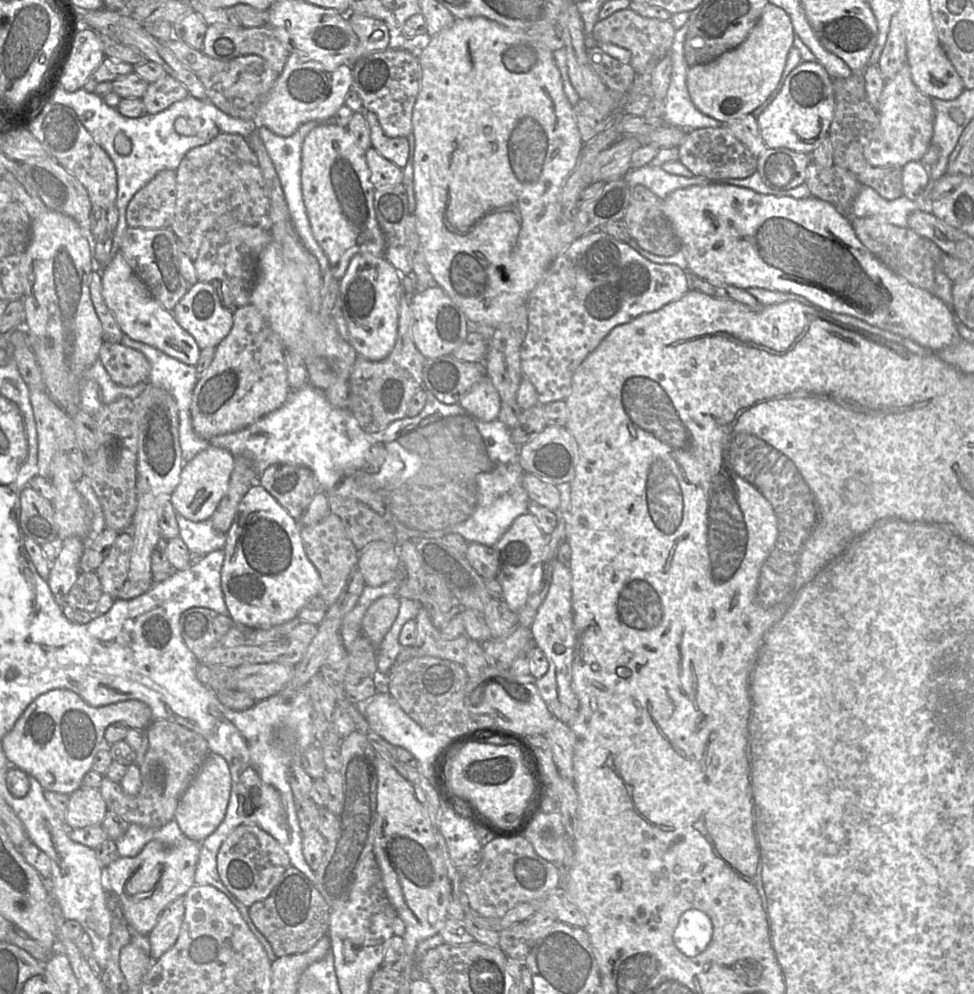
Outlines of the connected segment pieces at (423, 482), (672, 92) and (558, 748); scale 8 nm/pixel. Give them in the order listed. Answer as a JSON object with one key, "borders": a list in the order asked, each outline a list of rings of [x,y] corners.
{"borders":[[[[309,381],[296,392],[292,393],[289,399],[279,408],[262,416],[252,424],[234,432],[213,436],[211,438],[203,438],[193,429],[190,410],[182,410],[182,419],[180,443],[185,462],[190,461],[207,447],[215,446],[228,450],[234,457],[248,457],[259,473],[276,463],[305,466],[313,472],[320,486],[320,492],[360,501],[389,522],[395,530],[395,545],[397,547],[408,540],[442,538],[445,535],[453,533],[461,535],[469,544],[476,542],[493,547],[509,529],[513,521],[528,510],[529,499],[522,482],[525,471],[519,457],[519,446],[515,445],[511,440],[511,429],[498,419],[490,422],[478,421],[469,415],[458,403],[447,405],[440,402],[431,394],[428,394],[426,404],[418,415],[395,420],[385,429],[377,433],[365,432],[349,409],[333,407],[327,400],[325,393],[321,389],[313,386]]],[[[686,22],[677,29],[671,48],[672,73],[667,95],[664,100],[663,120],[667,126],[682,130],[720,128],[723,124],[702,114],[693,105],[686,85],[689,65],[685,60],[685,42],[689,28],[693,23]]],[[[556,719],[544,737],[551,747],[553,761],[559,775],[563,779],[573,782],[575,738],[571,727]]]]}

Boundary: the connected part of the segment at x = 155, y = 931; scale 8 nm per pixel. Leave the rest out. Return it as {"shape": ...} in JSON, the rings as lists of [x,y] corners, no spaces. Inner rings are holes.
{"shape":[[[180,897],[168,905],[148,934],[151,958],[156,960],[177,941],[185,914],[184,898]]]}

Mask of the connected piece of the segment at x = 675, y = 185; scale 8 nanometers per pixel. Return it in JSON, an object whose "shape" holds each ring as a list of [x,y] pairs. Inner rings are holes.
{"shape":[[[643,166],[630,170],[624,178],[629,188],[636,185],[644,186],[661,201],[664,201],[669,195],[679,189],[713,184],[712,181],[705,177],[685,178],[675,176],[665,172],[661,167],[653,166]]]}

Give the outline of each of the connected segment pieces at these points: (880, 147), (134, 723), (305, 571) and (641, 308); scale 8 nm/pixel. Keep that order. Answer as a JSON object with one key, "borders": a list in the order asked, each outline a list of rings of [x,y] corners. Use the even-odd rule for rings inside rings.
{"borders":[[[[908,65],[884,85],[878,103],[878,116],[878,127],[864,150],[866,160],[871,165],[882,168],[903,167],[908,162],[920,162],[932,145],[934,108],[932,98],[923,94],[914,84]]],[[[54,689],[38,696],[25,709],[11,731],[4,736],[2,747],[10,764],[35,778],[44,790],[69,795],[82,787],[83,778],[92,770],[96,754],[109,748],[104,734],[107,727],[116,722],[123,722],[129,728],[143,731],[152,722],[152,712],[150,707],[140,700],[125,700],[93,707],[70,690]]],[[[253,485],[240,501],[232,525],[225,534],[226,541],[223,547],[225,554],[224,562],[221,568],[221,588],[224,601],[234,623],[238,623],[250,628],[268,629],[276,625],[285,623],[296,617],[300,608],[302,608],[310,599],[318,596],[321,589],[320,576],[306,556],[300,535],[301,525],[297,519],[294,519],[261,485]]],[[[595,231],[576,238],[555,258],[527,300],[528,329],[521,346],[521,369],[523,378],[527,378],[537,392],[538,404],[568,397],[574,372],[613,328],[660,310],[690,290],[686,271],[675,265],[655,264],[606,233]]]]}

